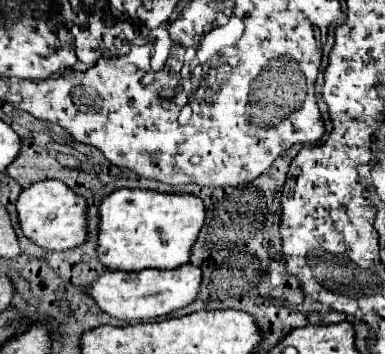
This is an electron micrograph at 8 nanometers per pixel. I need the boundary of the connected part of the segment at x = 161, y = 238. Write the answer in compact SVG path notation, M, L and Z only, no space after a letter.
M122 188L100 204L96 256L106 270L140 272L146 268L172 270L188 262L190 248L204 222L204 204L194 194L162 194Z

